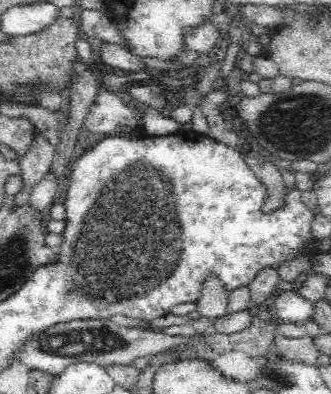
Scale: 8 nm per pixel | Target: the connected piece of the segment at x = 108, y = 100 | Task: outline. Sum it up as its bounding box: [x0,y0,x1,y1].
[85,85,140,136]

